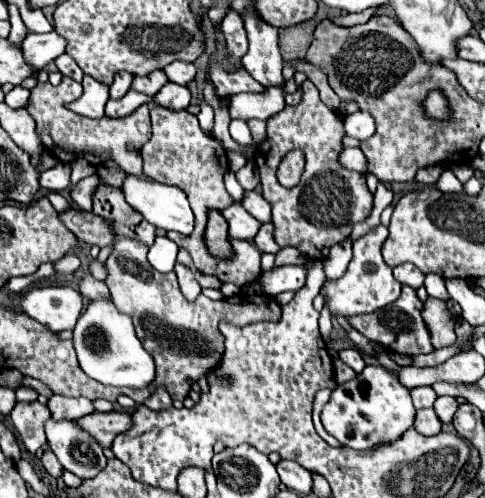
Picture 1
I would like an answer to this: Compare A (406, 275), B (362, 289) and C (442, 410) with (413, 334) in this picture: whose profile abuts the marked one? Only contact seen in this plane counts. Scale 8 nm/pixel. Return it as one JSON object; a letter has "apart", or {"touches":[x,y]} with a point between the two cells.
{"A":{"touches":[409,286]},"B":{"touches":[381,308]},"C":"apart"}

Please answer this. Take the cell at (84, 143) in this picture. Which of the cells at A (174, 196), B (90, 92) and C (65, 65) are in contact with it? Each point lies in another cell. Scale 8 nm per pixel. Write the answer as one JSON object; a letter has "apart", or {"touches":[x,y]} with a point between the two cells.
{"A":{"touches":[134,174]},"B":{"touches":[80,113]},"C":{"touches":[72,79]}}

